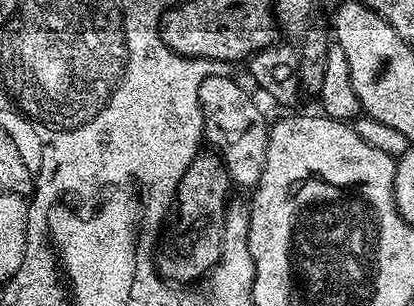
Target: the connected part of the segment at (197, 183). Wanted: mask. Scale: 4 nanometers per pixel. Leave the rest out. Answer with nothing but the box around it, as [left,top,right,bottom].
[166,153,232,284]

